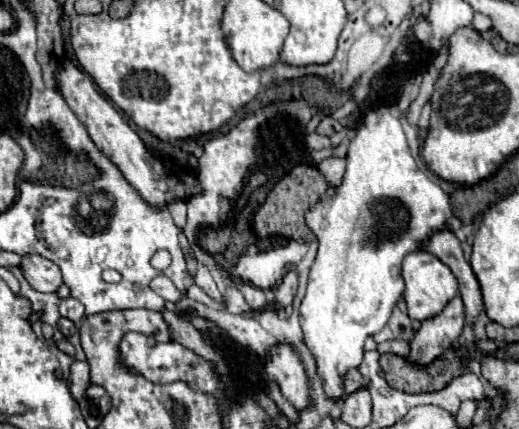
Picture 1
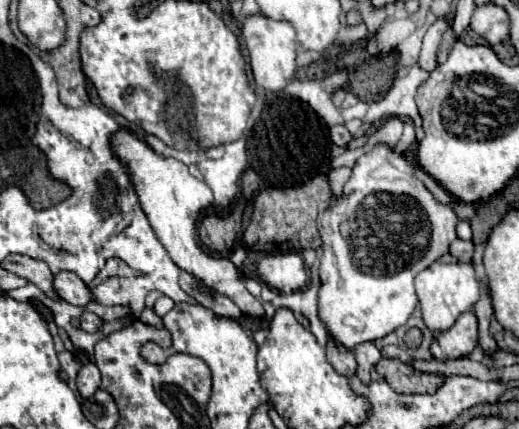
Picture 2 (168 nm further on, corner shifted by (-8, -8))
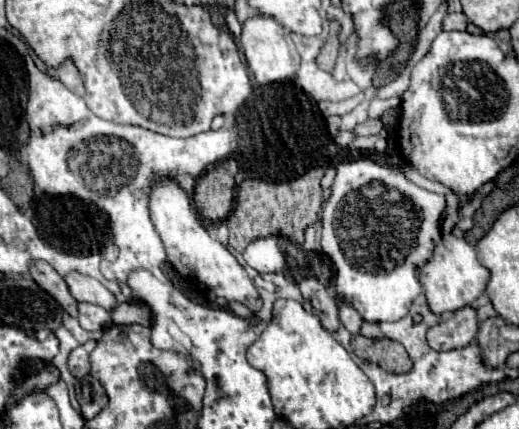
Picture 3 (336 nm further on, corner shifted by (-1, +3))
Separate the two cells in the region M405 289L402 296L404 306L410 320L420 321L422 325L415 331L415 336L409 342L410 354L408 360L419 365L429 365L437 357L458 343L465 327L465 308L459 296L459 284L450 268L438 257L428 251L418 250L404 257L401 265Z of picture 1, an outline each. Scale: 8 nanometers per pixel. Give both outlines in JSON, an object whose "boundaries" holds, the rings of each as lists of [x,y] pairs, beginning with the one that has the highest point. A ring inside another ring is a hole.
{"boundaries":[[[[418,250],[404,257],[401,265],[405,289],[402,296],[410,320],[424,321],[439,315],[450,300],[459,295],[459,284],[450,268],[428,251]]],[[[461,296],[446,304],[444,310],[421,322],[420,328],[409,342],[410,354],[408,360],[419,365],[429,365],[437,357],[458,343],[465,327],[465,308]]]]}

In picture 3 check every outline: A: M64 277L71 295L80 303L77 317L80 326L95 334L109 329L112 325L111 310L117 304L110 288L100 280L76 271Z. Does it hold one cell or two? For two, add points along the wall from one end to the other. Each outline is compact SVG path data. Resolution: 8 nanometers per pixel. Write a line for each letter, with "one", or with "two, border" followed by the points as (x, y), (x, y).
A: two, border (79, 302), (95, 303), (104, 307), (110, 313)

